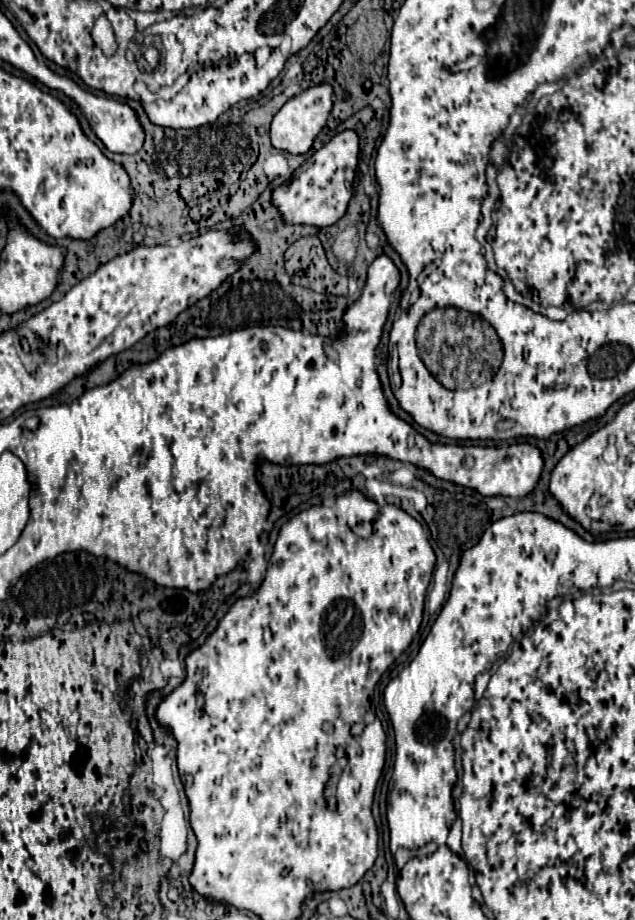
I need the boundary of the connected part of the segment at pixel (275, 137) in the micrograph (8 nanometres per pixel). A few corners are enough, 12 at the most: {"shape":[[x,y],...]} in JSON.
{"shape":[[316,85],[284,103],[272,145],[310,151],[332,109],[332,87]]}

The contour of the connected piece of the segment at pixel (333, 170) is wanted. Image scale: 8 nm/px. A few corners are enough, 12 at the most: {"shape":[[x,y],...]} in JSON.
{"shape":[[334,135],[272,191],[288,225],[334,225],[352,197],[358,135]]}

